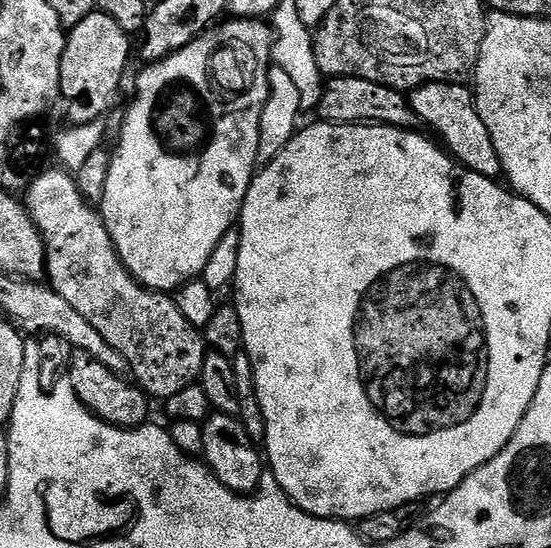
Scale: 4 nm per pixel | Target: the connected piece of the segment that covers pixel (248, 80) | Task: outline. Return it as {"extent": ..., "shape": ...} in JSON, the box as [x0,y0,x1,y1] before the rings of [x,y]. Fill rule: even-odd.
{"extent":[102,17,274,293],"shape":[[[235,17],[221,22],[199,35],[190,45],[178,49],[170,57],[160,59],[157,63],[149,63],[144,72],[136,79],[136,96],[124,115],[124,124],[120,127],[120,144],[112,155],[110,173],[106,177],[106,189],[102,200],[102,214],[104,224],[124,262],[124,268],[140,282],[140,286],[149,287],[152,291],[161,293],[175,292],[183,283],[203,276],[206,261],[210,261],[210,253],[222,241],[227,231],[233,230],[237,222],[241,206],[246,193],[252,184],[252,176],[258,170],[258,156],[260,154],[260,122],[262,109],[268,100],[268,73],[273,62],[272,44],[274,32],[267,22],[260,19],[237,19]]]}

